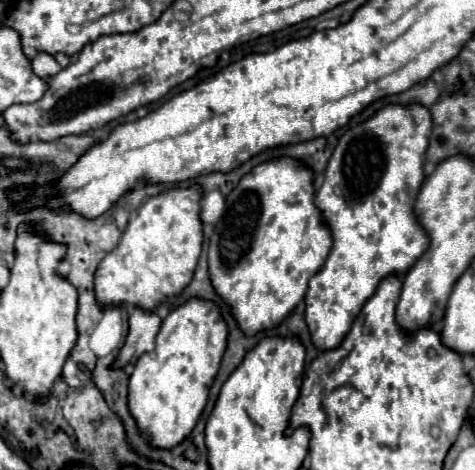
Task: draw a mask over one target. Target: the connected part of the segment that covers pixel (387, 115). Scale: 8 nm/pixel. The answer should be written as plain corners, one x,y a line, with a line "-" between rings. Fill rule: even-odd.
390,104
380,112
376,112
370,120
358,124
358,128
346,130
346,134
338,140
332,158
328,160
324,182
314,200
316,208
322,214
322,220
330,228
334,242
326,264
310,280
310,288
306,292
304,320
308,324
312,344
318,350
338,348
346,338
346,334
350,332
350,326
354,318
360,314
364,302
376,292
380,280
384,280
386,276
404,276
426,252
428,236
416,220
414,204
424,180
422,166
430,132
432,118
424,106

